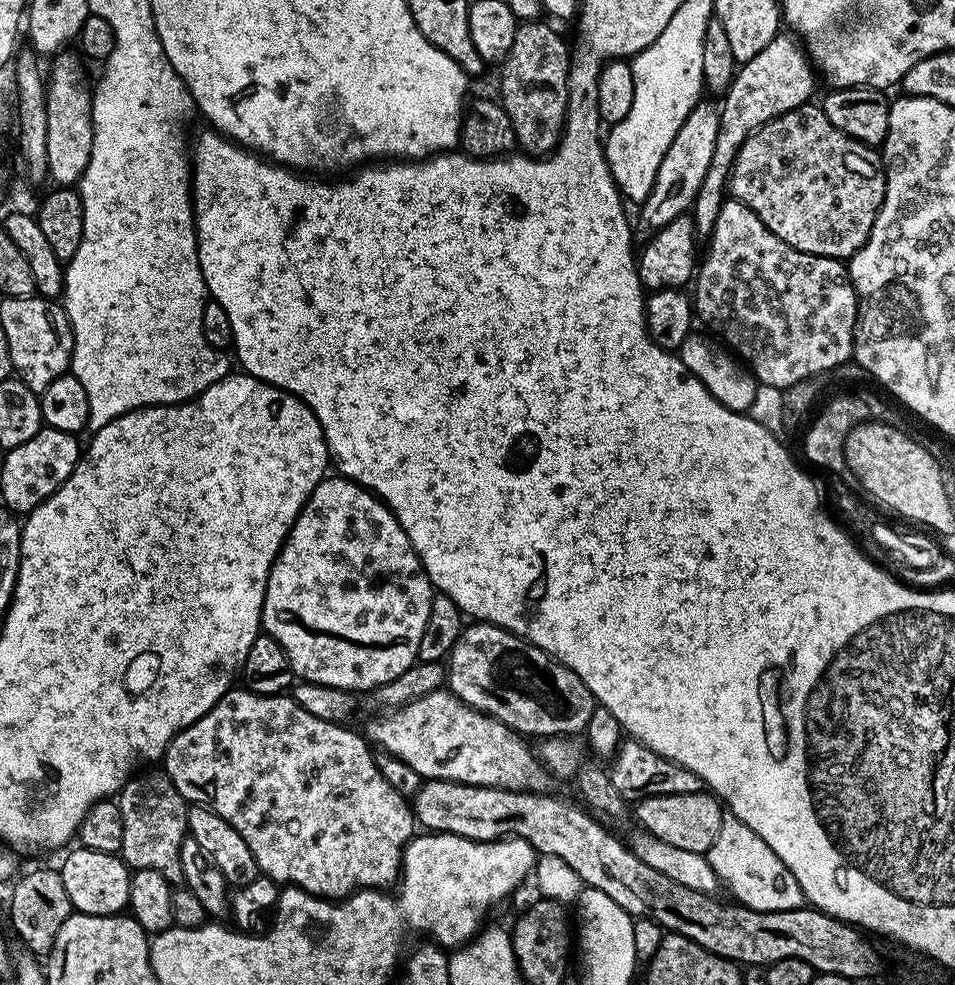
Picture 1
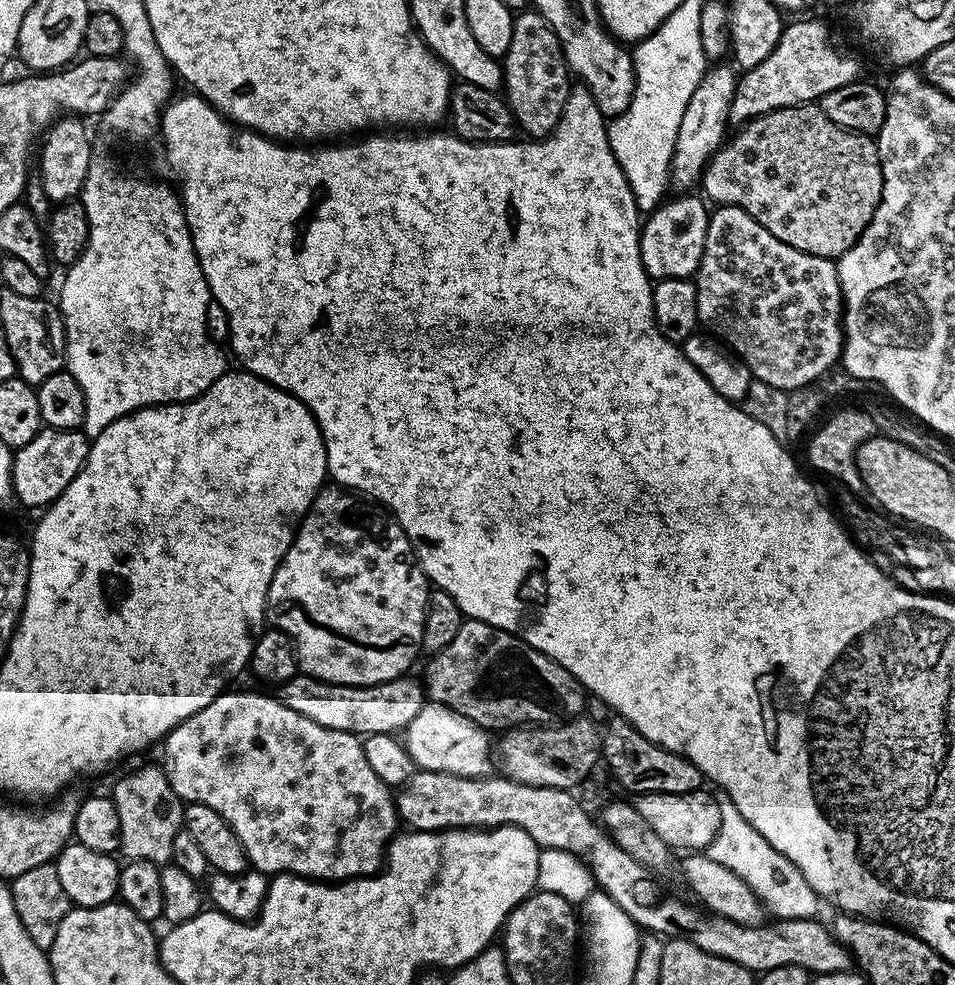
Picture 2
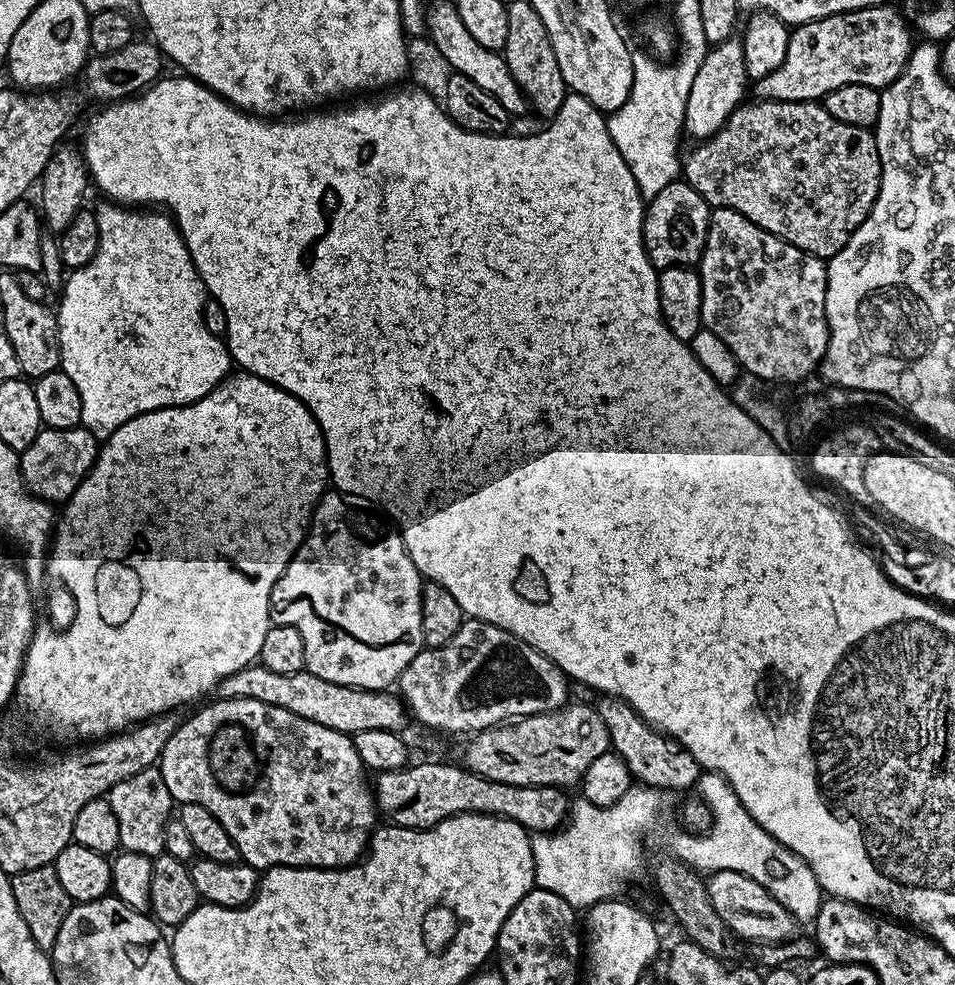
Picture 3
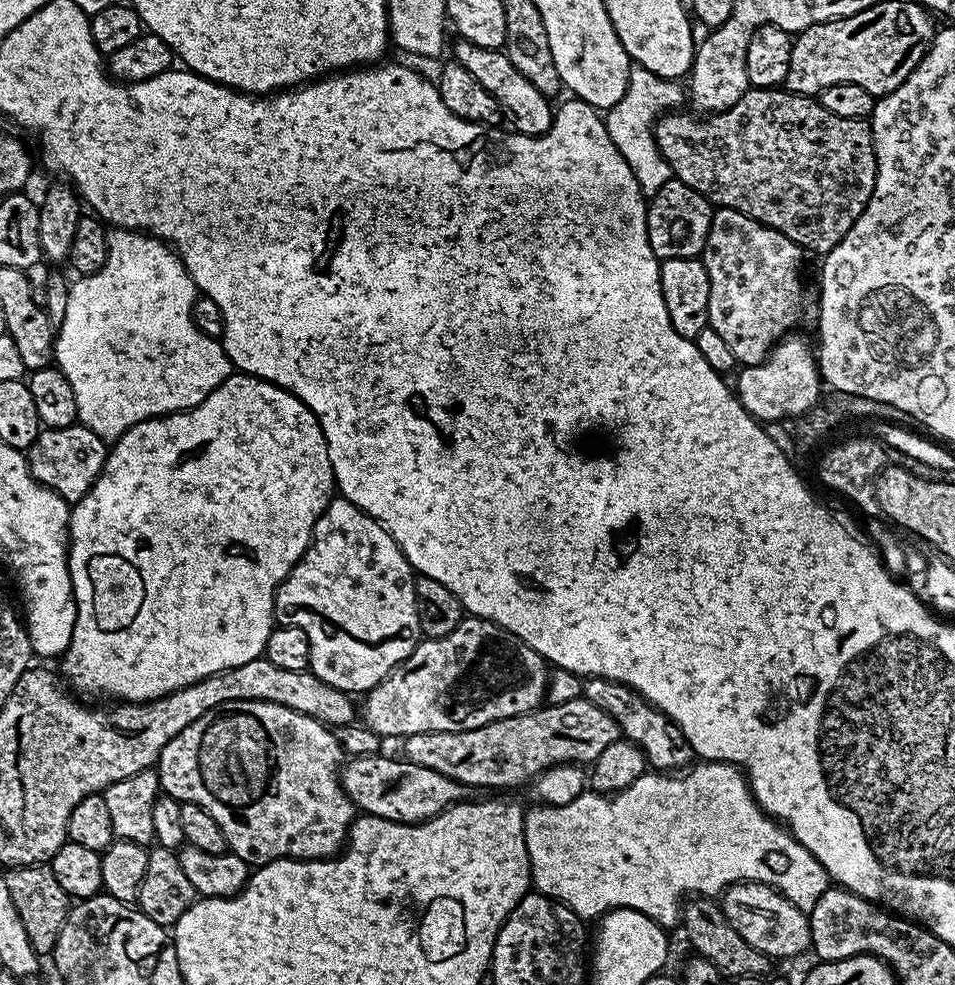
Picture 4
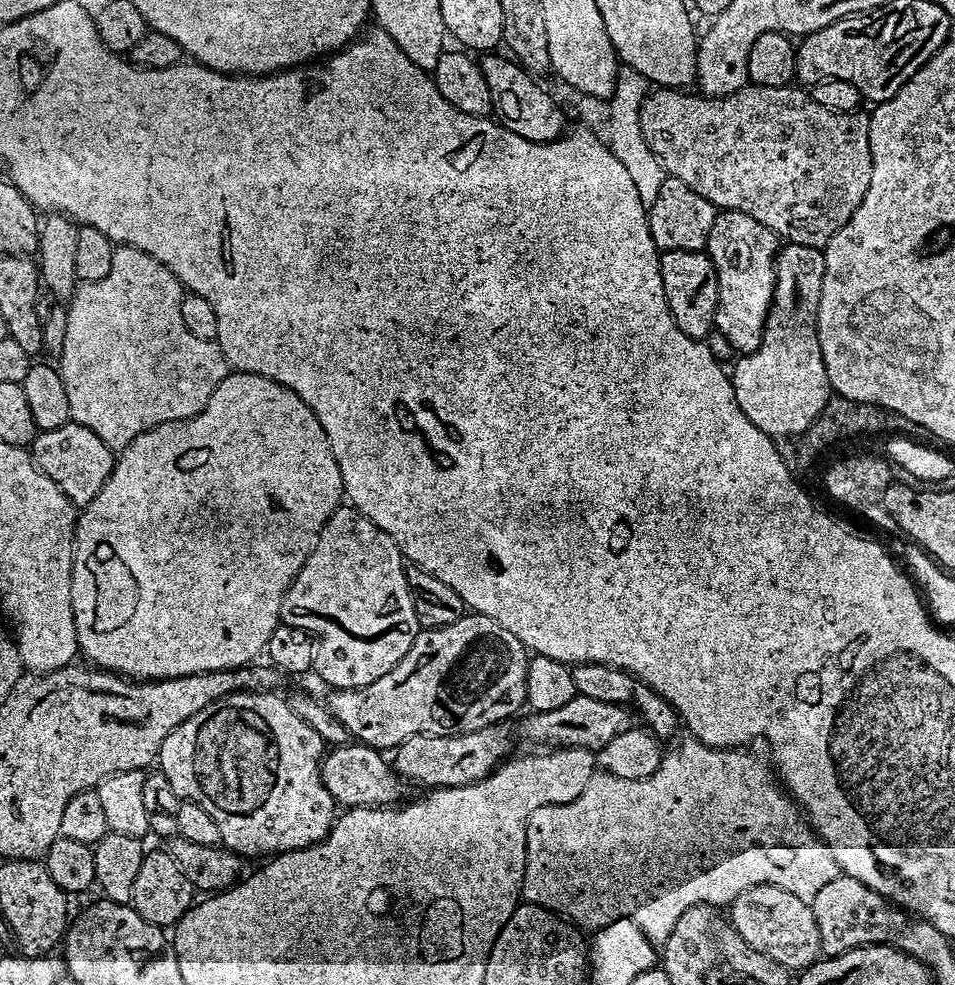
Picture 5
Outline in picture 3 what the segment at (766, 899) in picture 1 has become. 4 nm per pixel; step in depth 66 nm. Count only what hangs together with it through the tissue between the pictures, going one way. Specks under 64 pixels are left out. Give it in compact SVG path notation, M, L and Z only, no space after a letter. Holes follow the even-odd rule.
M705 771L698 781L698 796L708 804L712 812L712 826L703 834L683 834L676 840L674 855L684 861L689 868L700 874L711 874L722 870L734 870L738 874L746 874L746 878L754 878L790 914L797 922L815 921L822 903L822 889L814 870L797 852L790 851L782 842L762 830L754 818L738 802L738 794L726 782L726 778L719 772Z

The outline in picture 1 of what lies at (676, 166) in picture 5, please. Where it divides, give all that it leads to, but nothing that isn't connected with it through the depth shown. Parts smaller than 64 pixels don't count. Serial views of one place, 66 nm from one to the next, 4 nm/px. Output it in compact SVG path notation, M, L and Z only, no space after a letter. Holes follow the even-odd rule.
M809 102L790 110L752 133L738 150L732 171L728 173L731 199L741 200L758 214L760 221L782 242L806 254L847 261L868 240L870 230L884 201L884 165L875 147L850 138L830 118L823 107Z

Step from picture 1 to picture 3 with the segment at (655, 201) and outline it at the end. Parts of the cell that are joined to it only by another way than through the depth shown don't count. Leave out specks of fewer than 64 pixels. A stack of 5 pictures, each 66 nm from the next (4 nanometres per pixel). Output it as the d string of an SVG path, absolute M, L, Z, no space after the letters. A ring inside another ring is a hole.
M731 38L721 44L713 44L704 56L702 66L698 66L698 74L694 77L694 86L690 86L690 98L686 98L686 114L683 131L696 138L707 138L719 130L730 118L735 108L739 108L744 96L746 73L739 39Z

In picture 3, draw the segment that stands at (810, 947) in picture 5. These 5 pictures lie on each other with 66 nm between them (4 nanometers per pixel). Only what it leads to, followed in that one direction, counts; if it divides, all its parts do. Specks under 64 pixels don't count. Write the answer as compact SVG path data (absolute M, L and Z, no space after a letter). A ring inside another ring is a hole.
M722 870L711 873L706 885L718 918L722 918L733 937L756 940L755 943L761 945L781 944L797 935L798 922L792 917L790 910L786 910L786 906L782 906L782 902L778 902L778 898L774 898L774 894L766 890L766 886L754 882L754 878L746 878L746 874L738 874L734 870Z

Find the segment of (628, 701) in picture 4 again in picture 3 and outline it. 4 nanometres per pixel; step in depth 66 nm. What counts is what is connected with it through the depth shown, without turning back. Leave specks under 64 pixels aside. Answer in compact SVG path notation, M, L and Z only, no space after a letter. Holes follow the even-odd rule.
M601 695L594 705L597 714L606 722L611 751L620 756L637 785L668 792L697 787L702 775L700 764L681 744L663 732L652 728L621 696Z

